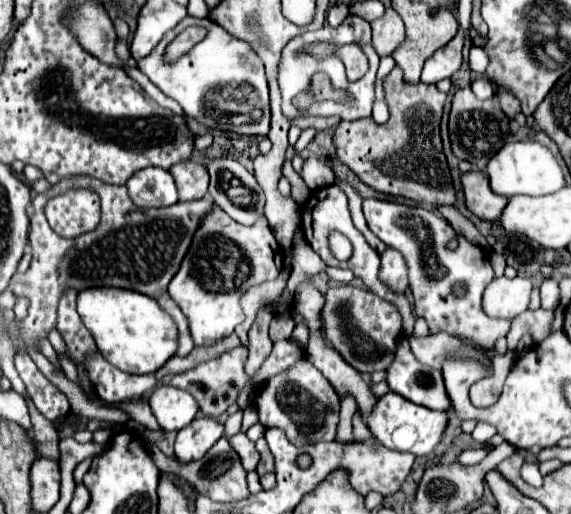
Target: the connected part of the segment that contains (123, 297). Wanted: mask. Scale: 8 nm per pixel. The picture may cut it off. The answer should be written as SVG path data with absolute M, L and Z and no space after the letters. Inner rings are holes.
M88 288L78 294L78 314L92 338L96 340L100 354L110 364L128 374L154 374L176 352L176 326L172 318L150 296L142 296L134 290L124 288Z

